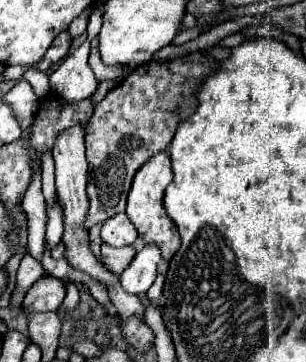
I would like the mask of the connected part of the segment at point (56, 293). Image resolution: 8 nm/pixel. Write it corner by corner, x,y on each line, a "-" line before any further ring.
42,276
26,292
22,306
30,312
56,312
66,296
66,286
60,278

